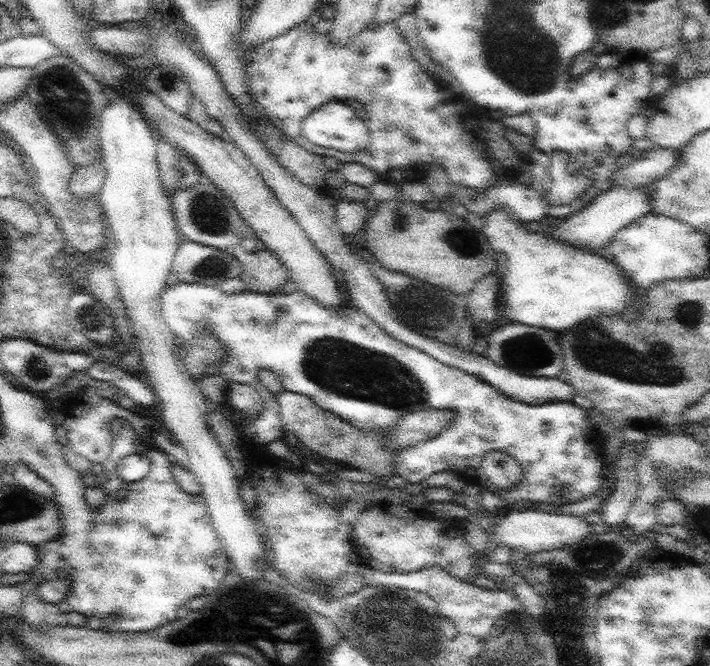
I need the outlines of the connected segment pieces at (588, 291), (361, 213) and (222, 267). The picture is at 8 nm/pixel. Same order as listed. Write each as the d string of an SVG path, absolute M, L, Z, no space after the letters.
M498 207L486 215L483 233L491 247L504 252L508 268L502 274L499 316L547 330L564 332L600 315L621 315L636 296L614 260L575 247L548 233L531 232L517 216Z
M336 198L335 215L342 232L352 242L358 231L365 228L365 223L370 217L364 201L352 201L347 198Z
M184 239L172 262L171 277L176 283L219 286L230 278L240 278L242 265L225 250Z

